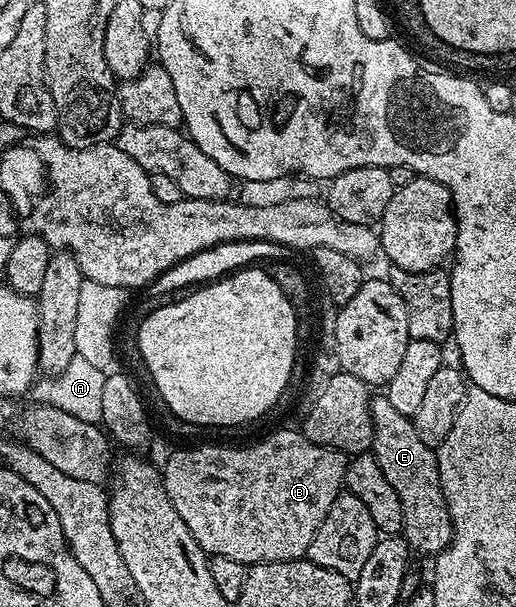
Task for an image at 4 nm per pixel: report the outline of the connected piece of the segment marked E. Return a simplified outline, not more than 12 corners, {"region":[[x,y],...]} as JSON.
{"region":[[386,396],[369,405],[371,454],[414,553],[453,536],[436,451]]}

